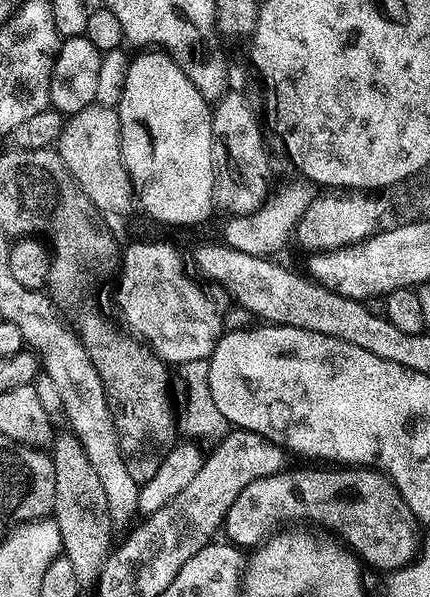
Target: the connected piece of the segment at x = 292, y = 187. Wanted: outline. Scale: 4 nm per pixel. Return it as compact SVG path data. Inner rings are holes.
M294 178L279 187L257 211L248 215L230 217L225 226L224 243L239 253L253 254L254 256L271 256L291 240L298 227L300 219L306 214L315 202L315 186L310 181Z

